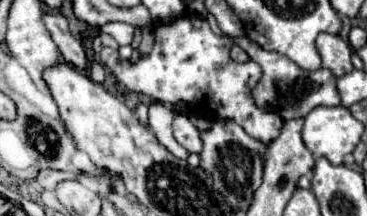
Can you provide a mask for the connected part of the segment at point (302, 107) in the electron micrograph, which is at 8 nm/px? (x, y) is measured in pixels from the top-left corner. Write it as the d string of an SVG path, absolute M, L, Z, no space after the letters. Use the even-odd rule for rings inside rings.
M237 36L237 38L229 38L229 40L237 46L241 46L249 54L249 58L255 60L263 68L263 76L253 90L253 98L255 98L257 106L271 108L273 112L279 112L279 116L283 120L289 120L289 118L299 118L299 116L309 114L315 106L339 106L341 104L339 92L335 88L337 78L333 76L331 70L321 68L315 72L305 72L305 70L297 68L287 56L263 50L247 36Z

